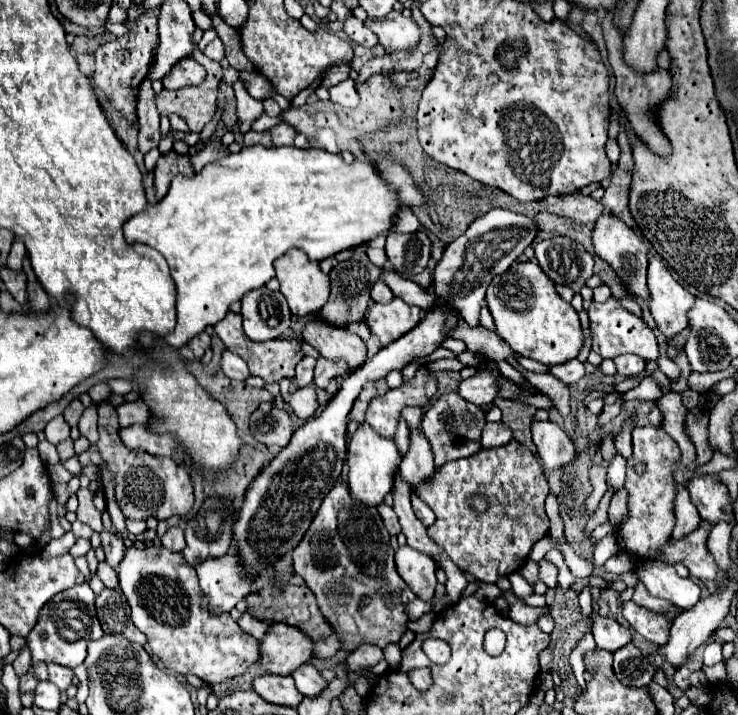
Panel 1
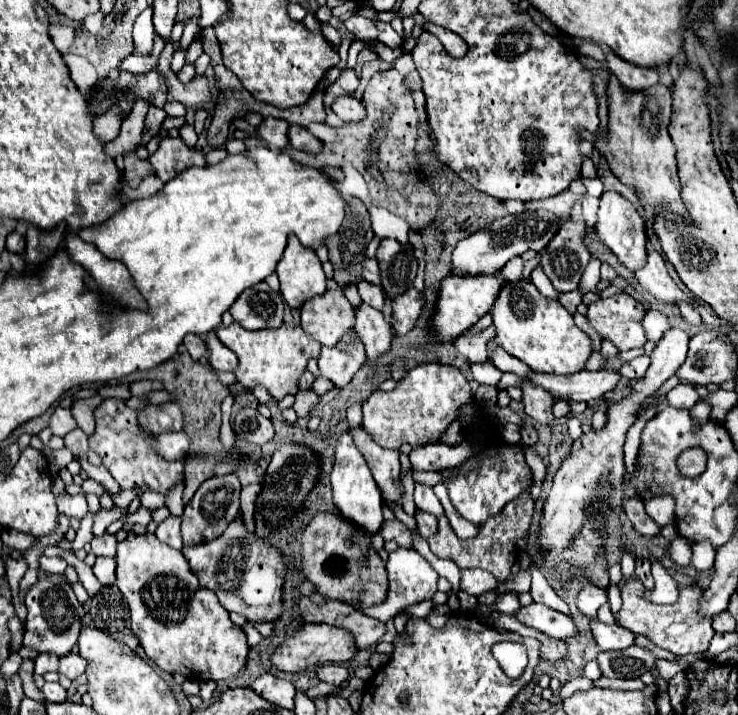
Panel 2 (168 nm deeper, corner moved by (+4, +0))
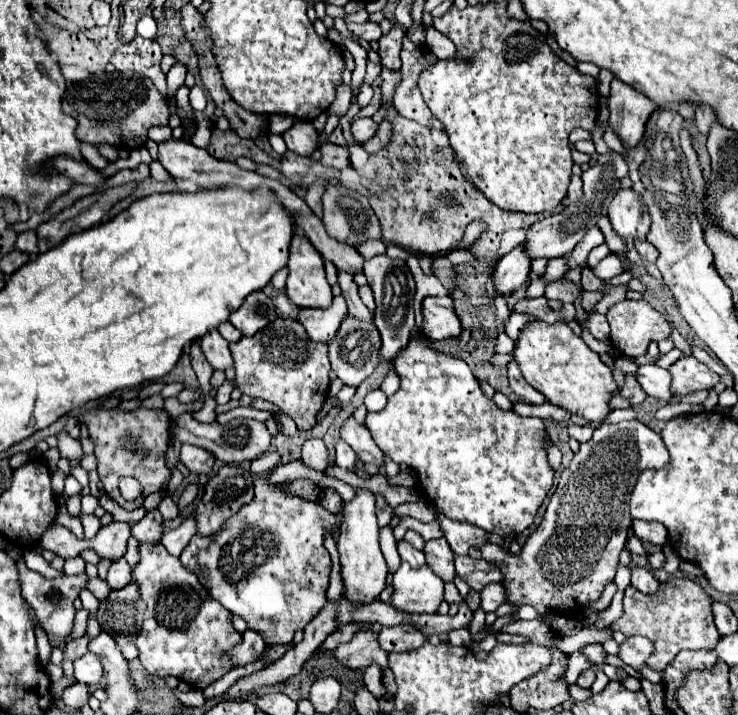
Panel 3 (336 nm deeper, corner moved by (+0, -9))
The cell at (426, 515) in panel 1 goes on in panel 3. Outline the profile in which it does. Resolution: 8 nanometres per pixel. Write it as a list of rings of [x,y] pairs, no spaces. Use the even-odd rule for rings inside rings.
[[[444,537],[436,539],[436,541],[426,541],[424,553],[426,553],[428,567],[442,581],[454,581],[454,577],[456,577],[456,571],[454,571],[454,553],[452,553],[452,549],[450,549],[450,545],[448,545],[448,541]]]

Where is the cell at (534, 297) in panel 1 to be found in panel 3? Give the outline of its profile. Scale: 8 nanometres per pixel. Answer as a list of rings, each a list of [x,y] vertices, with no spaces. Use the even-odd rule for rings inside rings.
[[[536,321],[528,325],[516,341],[514,359],[524,379],[552,405],[558,405],[564,411],[590,421],[592,425],[600,425],[610,413],[608,405],[618,389],[612,369],[604,365],[598,353],[594,353],[566,323],[548,325],[544,321]]]

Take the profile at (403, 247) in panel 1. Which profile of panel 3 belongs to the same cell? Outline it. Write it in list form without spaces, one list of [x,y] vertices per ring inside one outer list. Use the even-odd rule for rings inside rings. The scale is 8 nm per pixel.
[[[378,255],[370,261],[366,261],[364,263],[364,275],[366,275],[368,285],[372,287],[374,299],[376,299],[374,323],[380,331],[380,337],[382,337],[380,355],[382,355],[384,361],[390,361],[410,341],[410,333],[414,329],[414,293],[416,293],[416,285],[414,285],[414,279],[412,279],[412,273],[410,273],[408,265],[404,261],[390,259],[388,255]]]

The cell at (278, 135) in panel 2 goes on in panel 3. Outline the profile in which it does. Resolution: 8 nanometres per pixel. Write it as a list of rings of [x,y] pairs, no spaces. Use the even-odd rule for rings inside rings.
[[[296,121],[288,131],[282,133],[282,137],[288,149],[298,155],[312,155],[320,147],[318,131],[314,129],[312,123],[306,121]]]

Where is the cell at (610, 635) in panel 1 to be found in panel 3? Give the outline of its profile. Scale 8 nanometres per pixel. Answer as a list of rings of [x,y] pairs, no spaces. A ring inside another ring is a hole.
[[[628,637],[622,645],[620,645],[620,659],[628,665],[632,665],[634,669],[640,671],[640,667],[646,663],[646,659],[652,655],[652,641],[648,641],[646,637]]]

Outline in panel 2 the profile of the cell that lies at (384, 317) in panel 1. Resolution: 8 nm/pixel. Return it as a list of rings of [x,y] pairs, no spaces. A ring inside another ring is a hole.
[[[414,288],[406,290],[404,294],[396,296],[392,302],[392,316],[394,316],[394,334],[402,336],[406,332],[412,330],[412,326],[416,324],[418,316],[420,316],[420,310],[424,306],[424,298],[420,292],[416,292]]]

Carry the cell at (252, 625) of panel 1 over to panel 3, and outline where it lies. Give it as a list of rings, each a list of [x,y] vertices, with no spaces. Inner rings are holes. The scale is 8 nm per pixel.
[[[248,629],[242,635],[242,641],[232,649],[232,665],[238,667],[238,665],[246,665],[246,663],[256,661],[262,655],[264,647],[266,647],[266,643],[264,643],[262,635]]]

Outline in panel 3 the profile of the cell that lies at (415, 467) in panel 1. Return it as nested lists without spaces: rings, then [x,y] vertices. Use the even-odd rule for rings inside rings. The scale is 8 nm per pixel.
[[[436,515],[436,519],[442,523],[446,539],[456,555],[466,555],[470,547],[482,547],[488,543],[490,533],[472,525],[472,523],[450,521],[450,519],[444,519],[440,515]]]

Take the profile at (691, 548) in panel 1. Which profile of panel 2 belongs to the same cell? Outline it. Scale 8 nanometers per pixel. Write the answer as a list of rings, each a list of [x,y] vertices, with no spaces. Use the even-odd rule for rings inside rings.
[[[678,536],[676,540],[672,540],[666,548],[666,554],[680,566],[690,566],[692,560],[692,542],[684,536]]]

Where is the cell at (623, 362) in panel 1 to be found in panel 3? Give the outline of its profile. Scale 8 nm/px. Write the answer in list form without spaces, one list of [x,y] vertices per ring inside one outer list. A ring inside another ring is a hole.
[[[642,365],[636,377],[644,387],[644,391],[650,397],[656,397],[658,401],[672,401],[674,397],[678,397],[670,387],[670,381],[672,381],[670,373],[658,365]]]

